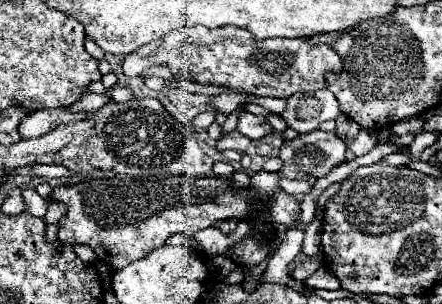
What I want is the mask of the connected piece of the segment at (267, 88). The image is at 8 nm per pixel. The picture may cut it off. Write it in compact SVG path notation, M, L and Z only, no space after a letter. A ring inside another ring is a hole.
M232 25L206 29L182 27L168 37L152 41L126 55L124 75L140 75L154 65L168 65L174 77L200 85L220 85L234 91L246 91L258 97L288 99L294 93L326 89L326 73L340 73L342 61L330 45L310 45L306 39L256 39L246 29Z

